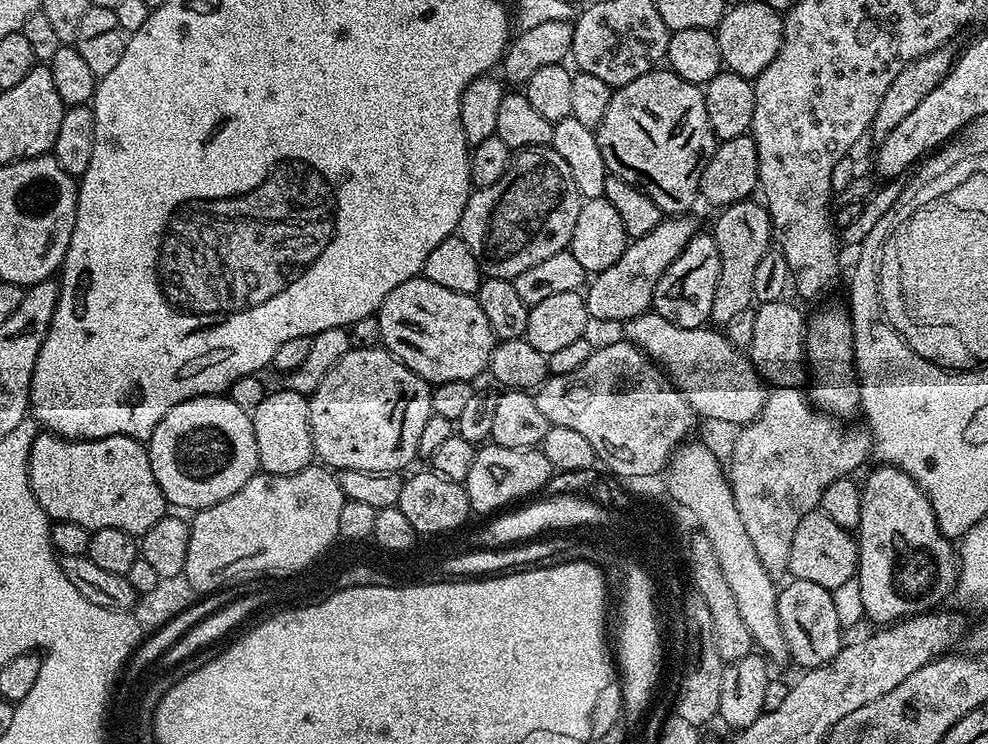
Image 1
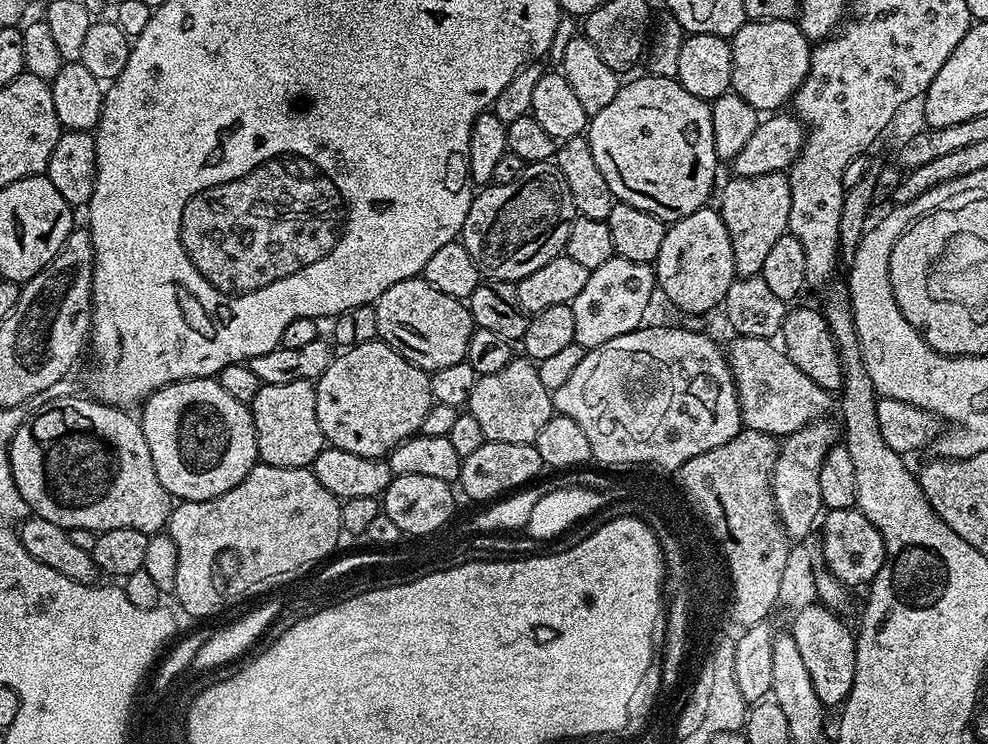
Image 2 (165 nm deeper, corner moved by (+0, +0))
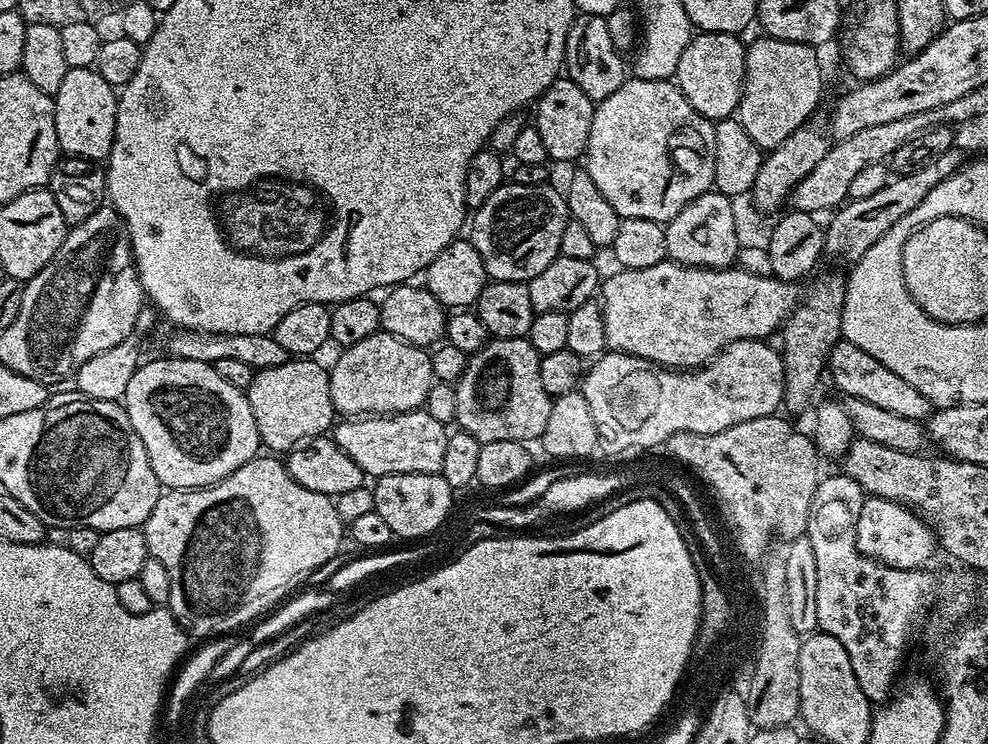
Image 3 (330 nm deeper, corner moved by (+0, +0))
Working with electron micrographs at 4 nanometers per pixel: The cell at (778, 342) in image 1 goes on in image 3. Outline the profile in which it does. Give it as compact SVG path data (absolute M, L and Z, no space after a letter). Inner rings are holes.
M841 338L837 341L828 356L826 368L829 373L832 371L833 382L836 383L838 391L844 392L845 397L862 398L862 402L870 402L882 410L891 410L893 414L899 414L901 418L921 422L927 421L934 411L934 406L926 398L926 394L914 390L914 386L910 386L910 382L898 378L898 374L894 374L894 370L882 366L882 362L878 362L878 358L866 354L866 350L858 350L858 346L854 346L854 342L849 340Z

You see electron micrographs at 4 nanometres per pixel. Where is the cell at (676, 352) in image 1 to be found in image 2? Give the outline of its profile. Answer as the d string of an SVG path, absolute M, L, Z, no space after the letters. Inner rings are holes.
M736 336L733 341L732 345L727 345L726 355L740 399L740 418L744 428L783 438L825 419L831 408L833 411L833 393L818 386L814 378L806 378L806 374L790 362L783 347L776 345L775 348L772 340L749 336Z

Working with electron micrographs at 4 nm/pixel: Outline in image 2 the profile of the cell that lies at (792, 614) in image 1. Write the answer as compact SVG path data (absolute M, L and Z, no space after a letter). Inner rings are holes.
M819 602L806 605L793 616L790 635L794 642L798 642L798 654L802 654L802 662L810 673L810 682L814 682L814 694L818 694L826 706L843 705L854 686L856 637L853 629L848 629L837 613Z

